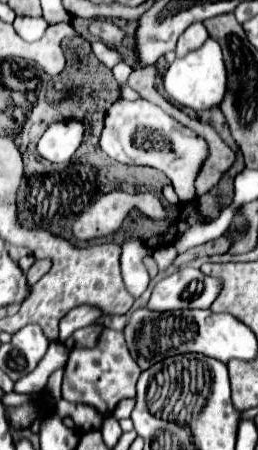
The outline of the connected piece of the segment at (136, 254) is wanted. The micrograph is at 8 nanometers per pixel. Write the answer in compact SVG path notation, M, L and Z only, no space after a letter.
M130 237L122 241L122 251L120 251L120 267L122 267L122 277L126 289L138 299L146 287L148 287L148 271L142 263L142 257L148 255L148 249L138 241L138 237Z

